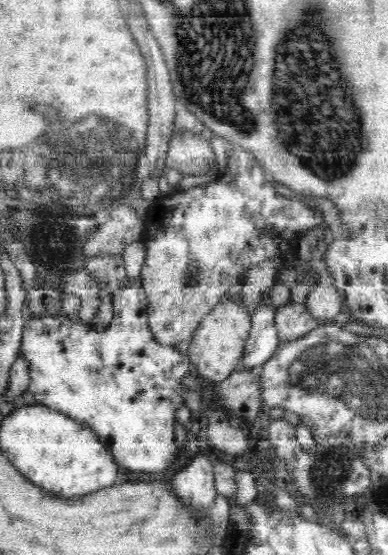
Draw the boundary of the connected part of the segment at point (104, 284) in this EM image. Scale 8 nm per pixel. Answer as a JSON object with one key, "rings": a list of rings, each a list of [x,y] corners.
{"rings":[[[102,254],[91,257],[87,259],[87,265],[84,268],[92,278],[96,278],[98,288],[108,293],[119,290],[129,282],[122,254]]]}

